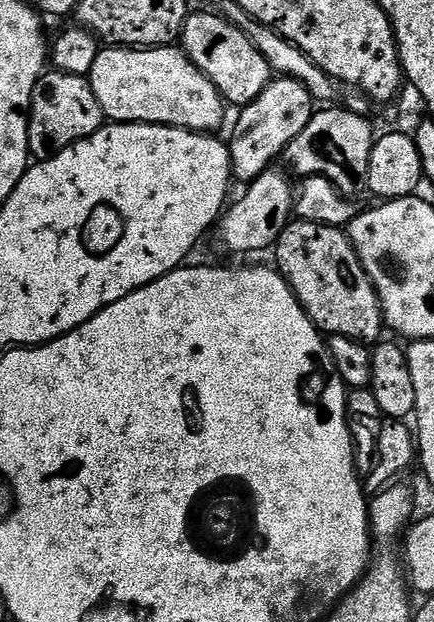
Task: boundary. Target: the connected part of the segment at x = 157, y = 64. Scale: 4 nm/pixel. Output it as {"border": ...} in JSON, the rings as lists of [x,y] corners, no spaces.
{"border":[[[172,45],[156,48],[105,48],[87,76],[106,119],[113,122],[153,122],[184,130],[220,131],[227,103],[199,72],[184,50]]]}

